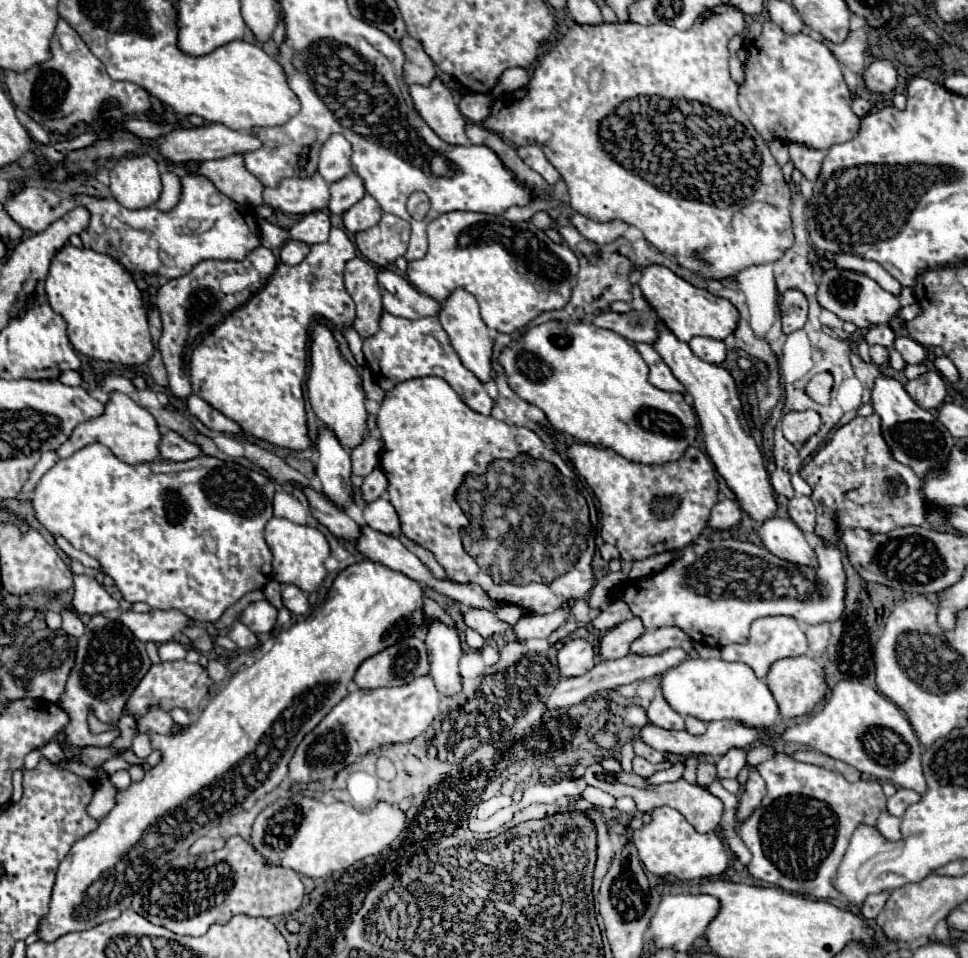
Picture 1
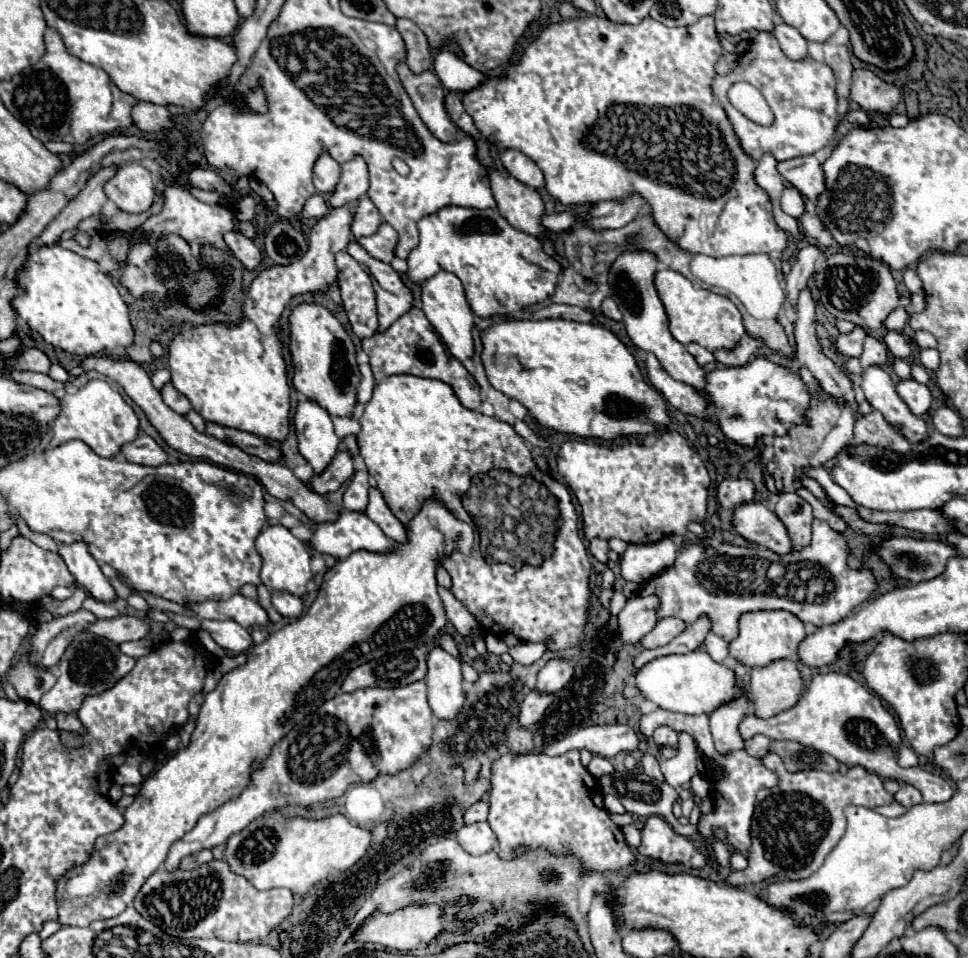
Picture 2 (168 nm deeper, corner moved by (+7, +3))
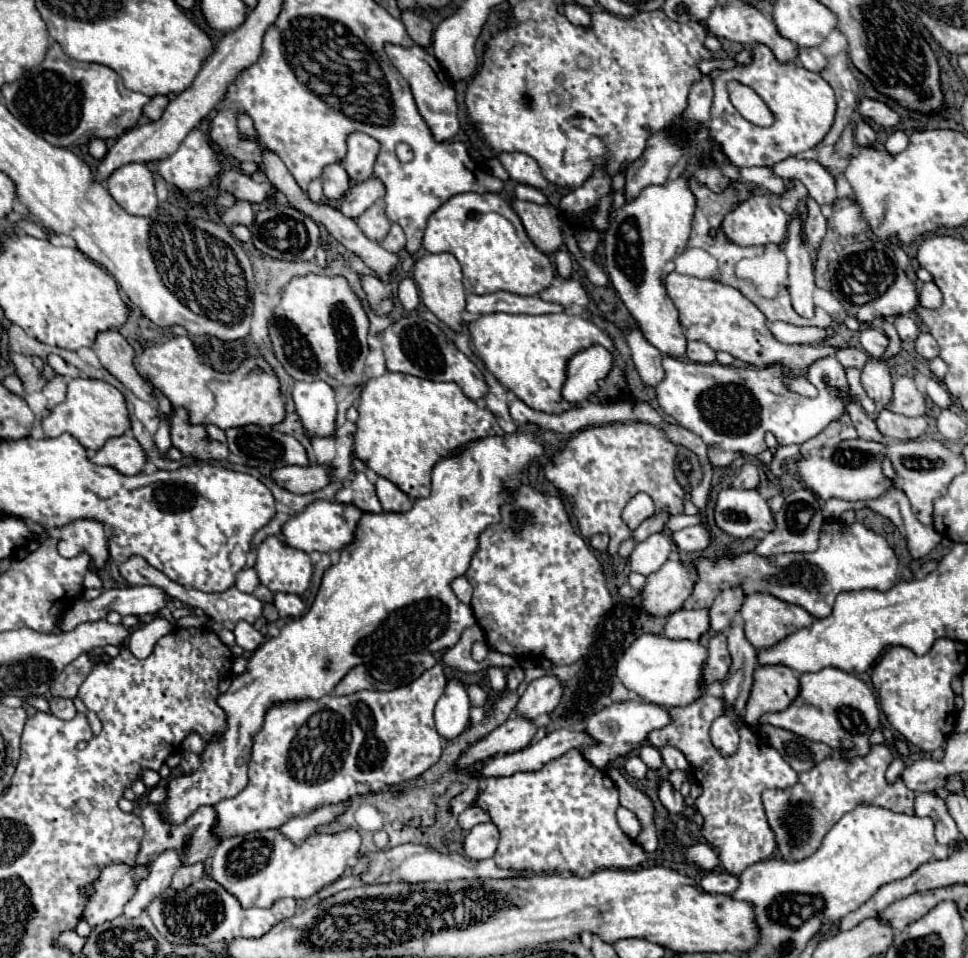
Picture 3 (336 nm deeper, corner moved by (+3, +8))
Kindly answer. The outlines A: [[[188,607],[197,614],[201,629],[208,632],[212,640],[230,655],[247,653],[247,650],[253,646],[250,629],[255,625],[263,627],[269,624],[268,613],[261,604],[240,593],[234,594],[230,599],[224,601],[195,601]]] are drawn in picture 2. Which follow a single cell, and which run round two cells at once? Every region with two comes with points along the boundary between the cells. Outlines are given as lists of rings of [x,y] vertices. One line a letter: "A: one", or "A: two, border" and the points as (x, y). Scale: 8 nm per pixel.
A: two, border (199, 619), (233, 619), (249, 630)

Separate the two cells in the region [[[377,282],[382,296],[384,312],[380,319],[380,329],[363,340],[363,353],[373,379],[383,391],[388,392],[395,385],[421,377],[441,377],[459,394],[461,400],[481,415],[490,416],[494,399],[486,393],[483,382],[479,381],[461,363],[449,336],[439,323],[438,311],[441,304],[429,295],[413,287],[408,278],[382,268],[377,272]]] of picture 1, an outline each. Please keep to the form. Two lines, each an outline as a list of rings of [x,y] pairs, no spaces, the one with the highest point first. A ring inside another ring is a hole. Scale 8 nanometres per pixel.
[[[382,268],[377,272],[384,312],[404,319],[438,315],[441,304],[413,287],[408,278]]]
[[[383,312],[380,329],[368,339],[363,340],[363,353],[373,379],[383,391],[388,392],[395,385],[421,377],[441,377],[459,394],[461,400],[481,415],[490,416],[494,399],[486,393],[483,382],[479,381],[461,363],[449,336],[445,333],[436,316],[422,319],[404,319]]]

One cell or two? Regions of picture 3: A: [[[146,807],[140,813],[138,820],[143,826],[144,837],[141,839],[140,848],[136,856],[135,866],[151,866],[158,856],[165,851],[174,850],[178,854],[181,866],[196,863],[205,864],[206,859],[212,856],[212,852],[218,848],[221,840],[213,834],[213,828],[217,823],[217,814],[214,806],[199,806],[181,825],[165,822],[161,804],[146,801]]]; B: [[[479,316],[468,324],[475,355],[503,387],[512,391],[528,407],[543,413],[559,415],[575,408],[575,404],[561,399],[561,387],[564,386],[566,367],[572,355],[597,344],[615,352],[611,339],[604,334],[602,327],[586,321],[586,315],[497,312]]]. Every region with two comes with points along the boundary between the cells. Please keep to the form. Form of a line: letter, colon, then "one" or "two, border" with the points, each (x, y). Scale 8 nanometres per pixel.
A: one
B: one

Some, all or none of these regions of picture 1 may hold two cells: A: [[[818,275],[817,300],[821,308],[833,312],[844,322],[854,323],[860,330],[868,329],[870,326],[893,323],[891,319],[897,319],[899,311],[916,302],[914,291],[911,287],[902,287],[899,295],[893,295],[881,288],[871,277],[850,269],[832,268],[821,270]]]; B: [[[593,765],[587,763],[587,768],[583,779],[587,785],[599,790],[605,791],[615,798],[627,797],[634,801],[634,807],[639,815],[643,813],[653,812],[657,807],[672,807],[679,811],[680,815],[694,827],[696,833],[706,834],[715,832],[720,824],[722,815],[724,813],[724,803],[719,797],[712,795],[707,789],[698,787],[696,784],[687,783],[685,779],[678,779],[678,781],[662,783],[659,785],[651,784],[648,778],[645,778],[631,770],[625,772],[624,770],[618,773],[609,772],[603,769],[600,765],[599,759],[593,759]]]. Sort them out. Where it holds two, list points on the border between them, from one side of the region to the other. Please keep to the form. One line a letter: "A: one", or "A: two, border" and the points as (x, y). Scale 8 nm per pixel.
A: one
B: one

